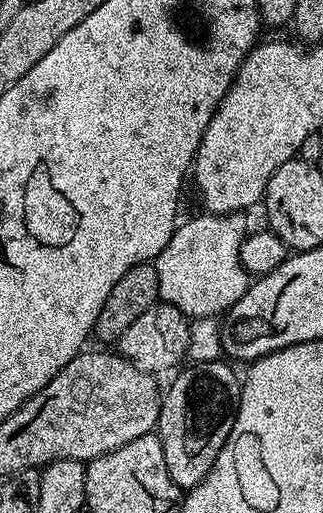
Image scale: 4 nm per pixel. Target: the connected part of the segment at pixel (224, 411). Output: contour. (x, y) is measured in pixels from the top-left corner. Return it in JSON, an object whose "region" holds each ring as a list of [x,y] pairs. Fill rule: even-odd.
{"region":[[[225,360],[216,362],[199,362],[189,364],[186,370],[164,391],[161,399],[161,411],[157,417],[155,433],[163,444],[163,460],[167,460],[167,472],[171,472],[171,480],[188,492],[198,486],[211,472],[227,436],[232,434],[237,409],[241,403],[242,379]]]}

